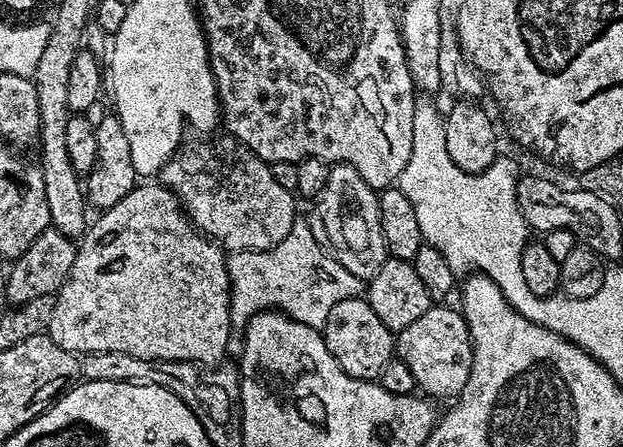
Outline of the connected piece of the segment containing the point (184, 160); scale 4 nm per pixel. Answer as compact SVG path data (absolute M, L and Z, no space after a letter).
M224 138L213 139L210 143L186 142L178 147L176 153L161 167L160 182L176 195L189 217L189 222L202 235L212 239L218 247L229 253L266 251L279 245L279 241L283 241L283 237L291 233L291 225L298 222L298 200L294 192L283 189L282 185L275 181L270 164L264 163L251 148L238 139Z

